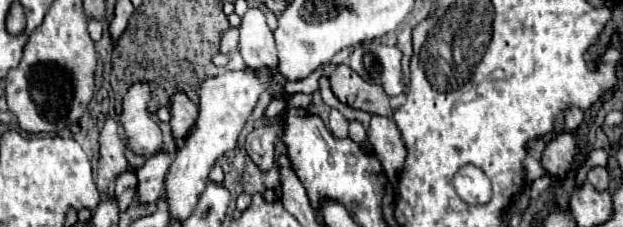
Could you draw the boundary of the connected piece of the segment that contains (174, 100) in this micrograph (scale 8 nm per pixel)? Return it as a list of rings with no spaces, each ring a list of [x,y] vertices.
[[[175,92],[171,96],[171,106],[169,106],[169,112],[171,112],[171,130],[173,130],[173,136],[177,140],[185,138],[187,132],[191,130],[191,126],[195,124],[195,118],[197,118],[197,104],[193,104],[185,92]]]

